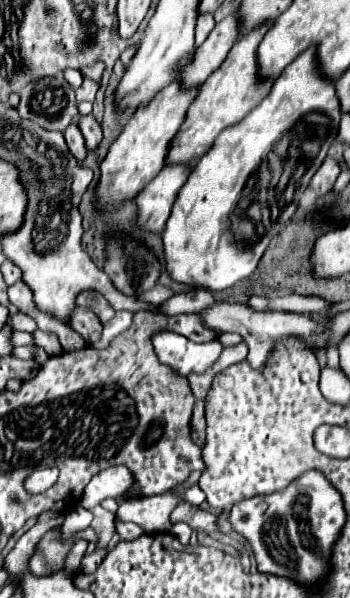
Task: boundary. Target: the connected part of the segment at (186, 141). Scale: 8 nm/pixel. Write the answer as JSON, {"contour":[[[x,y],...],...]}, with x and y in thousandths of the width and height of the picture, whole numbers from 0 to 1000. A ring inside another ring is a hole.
{"contour":[[[763,37],[757,43],[694,57],[666,80],[654,84],[643,104],[569,144],[569,154],[557,161],[557,167],[546,171],[529,204],[517,207],[506,227],[494,231],[483,254],[477,254],[477,268],[471,274],[529,274],[557,281],[557,274],[574,268],[574,261],[609,244],[614,231],[654,211],[689,204],[774,151],[774,137],[740,137],[740,124],[734,124],[734,77],[746,70],[746,64],[757,60],[763,47],[774,37]]]}

